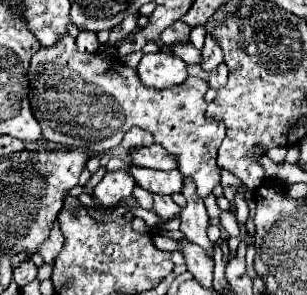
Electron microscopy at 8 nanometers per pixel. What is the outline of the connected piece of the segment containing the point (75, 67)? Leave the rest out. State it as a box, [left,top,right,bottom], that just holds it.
[28,34,226,198]

